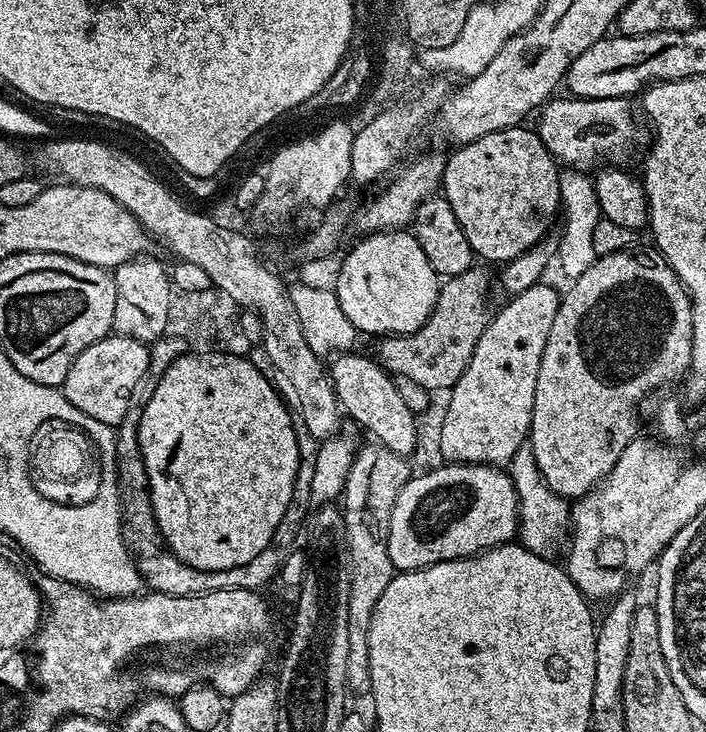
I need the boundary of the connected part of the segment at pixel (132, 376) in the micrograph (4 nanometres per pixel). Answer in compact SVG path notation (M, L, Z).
M115 334L104 336L74 358L62 385L65 398L70 406L78 406L82 414L90 414L90 418L98 418L98 422L119 426L122 418L126 418L126 410L142 374L146 374L148 352L149 345L141 340Z

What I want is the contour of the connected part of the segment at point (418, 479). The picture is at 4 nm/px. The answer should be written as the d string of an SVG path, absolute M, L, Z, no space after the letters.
M447 462L441 465L441 468L436 468L433 472L424 472L421 476L413 475L404 483L394 502L394 510L390 514L388 549L390 550L390 562L397 573L412 572L416 568L428 568L431 564L437 564L443 560L458 560L461 556L476 556L479 552L487 552L489 548L496 548L499 544L506 544L517 539L520 526L520 499L516 497L516 487L511 475L503 467L491 464L450 464Z

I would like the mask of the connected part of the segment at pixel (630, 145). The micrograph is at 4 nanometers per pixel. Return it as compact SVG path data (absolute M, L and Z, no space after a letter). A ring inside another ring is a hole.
M549 99L538 112L538 135L556 161L564 168L586 173L599 169L605 162L612 166L627 165L627 160L635 154L636 147L640 144L640 124L627 99L556 99Z

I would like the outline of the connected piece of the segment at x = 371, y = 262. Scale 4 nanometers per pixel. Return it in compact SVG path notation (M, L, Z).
M408 230L390 232L369 232L363 235L341 259L341 272L338 274L335 293L342 311L354 325L357 333L375 338L386 336L405 336L414 334L424 325L426 318L434 310L438 302L438 294L442 283L436 275L434 266L430 266L430 258L422 250L422 246Z

